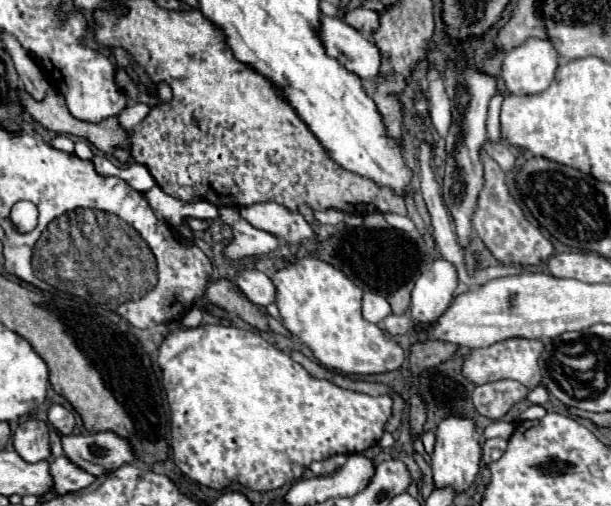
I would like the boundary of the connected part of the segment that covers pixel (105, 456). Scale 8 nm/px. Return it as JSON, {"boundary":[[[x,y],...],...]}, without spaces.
{"boundary":[[[115,432],[69,434],[61,436],[61,444],[65,456],[93,476],[113,472],[119,466],[137,460],[131,442]]]}

